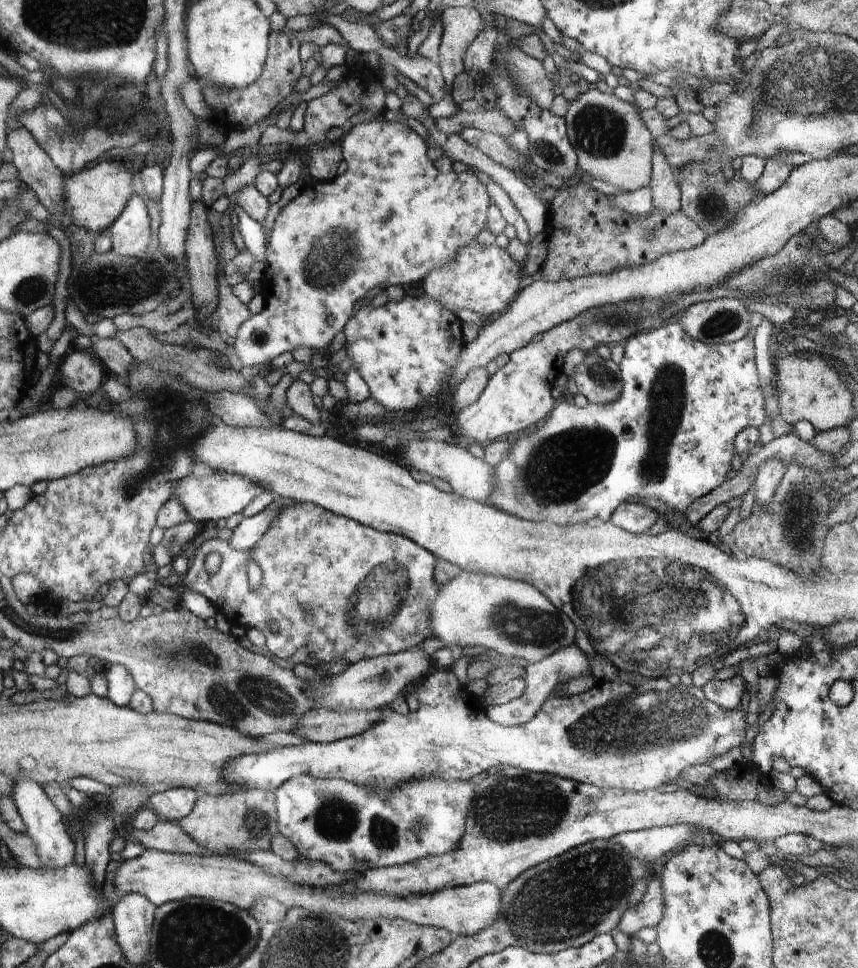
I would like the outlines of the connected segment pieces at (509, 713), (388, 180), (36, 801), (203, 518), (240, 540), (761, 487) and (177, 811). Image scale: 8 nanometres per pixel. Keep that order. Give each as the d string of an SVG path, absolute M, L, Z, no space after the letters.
M574 644L560 651L556 651L541 661L529 663L523 674L525 680L523 695L505 704L494 705L488 708L489 719L505 727L517 727L530 722L539 713L544 701L552 696L558 684L568 682L568 680L578 678L581 675L588 676L590 674L587 658L588 656Z
M373 120L368 123L352 125L348 134L340 139L340 146L343 152L343 160L348 162L348 169L336 178L321 183L320 181L310 182L305 185L299 194L284 206L276 216L274 228L270 241L267 242L267 249L264 258L266 269L263 272L262 293L265 296L265 309L260 314L252 315L244 321L237 331L233 343L234 350L244 367L254 366L274 360L284 352L292 352L295 348L308 347L310 350L324 350L336 334L343 330L346 320L352 318L354 304L358 298L366 296L374 286L384 284L383 289L390 285L403 286L413 282L424 282L426 276L438 267L444 267L448 263L456 263L460 254L470 242L473 242L478 235L488 227L488 210L491 204L490 192L480 183L480 180L472 172L440 174L428 157L428 148L424 140L412 130L413 123Z
M16 779L13 784L13 801L20 818L24 821L24 828L35 842L39 857L44 867L65 867L74 863L76 845L64 825L63 816L52 800L44 793L40 785L32 779Z
M198 463L185 479L179 481L174 496L183 502L192 521L206 526L217 520L222 520L222 518L226 520L243 511L256 498L257 494L264 491L264 487L258 487L246 476L216 472L211 466Z
M290 497L276 498L262 512L251 517L244 517L240 524L235 528L232 537L228 540L234 550L250 550L261 536L275 523L278 515L288 507L297 502Z
M778 457L765 460L758 468L756 480L754 480L755 502L763 507L770 505L776 489L786 472L787 466L780 462Z
M176 787L152 796L148 806L160 820L177 823L192 812L198 797L197 792L191 788Z

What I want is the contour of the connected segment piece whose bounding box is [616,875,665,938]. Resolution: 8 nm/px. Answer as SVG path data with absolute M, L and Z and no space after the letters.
M654 875L648 878L644 898L638 903L638 906L629 906L624 911L616 930L622 930L632 938L641 928L657 927L662 920L664 907L661 882Z

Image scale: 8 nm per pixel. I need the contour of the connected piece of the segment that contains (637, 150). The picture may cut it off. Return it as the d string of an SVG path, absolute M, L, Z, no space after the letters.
M591 85L587 92L579 93L569 102L564 117L569 141L577 154L577 166L592 176L595 184L611 192L620 189L626 193L649 186L654 140L633 105L616 97L611 90L605 93Z

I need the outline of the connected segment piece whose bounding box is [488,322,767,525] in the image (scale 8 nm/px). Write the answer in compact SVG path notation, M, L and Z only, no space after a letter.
M680 322L664 324L659 329L646 333L638 333L629 336L622 344L624 357L619 363L621 374L621 391L619 397L613 402L605 405L588 403L586 407L578 407L566 403L563 399L556 401L548 418L535 428L515 436L511 451L508 456L495 466L497 472L497 487L493 488L489 496L488 504L496 509L501 509L527 521L549 521L558 525L575 525L585 523L592 519L608 521L613 512L620 504L630 498L658 498L666 502L675 510L685 511L693 500L708 494L711 490L719 487L731 470L732 456L735 452L736 435L745 428L756 427L766 420L765 396L761 390L757 366L755 365L755 348L753 341L753 330L747 336L731 343L706 344L701 340L690 336Z

